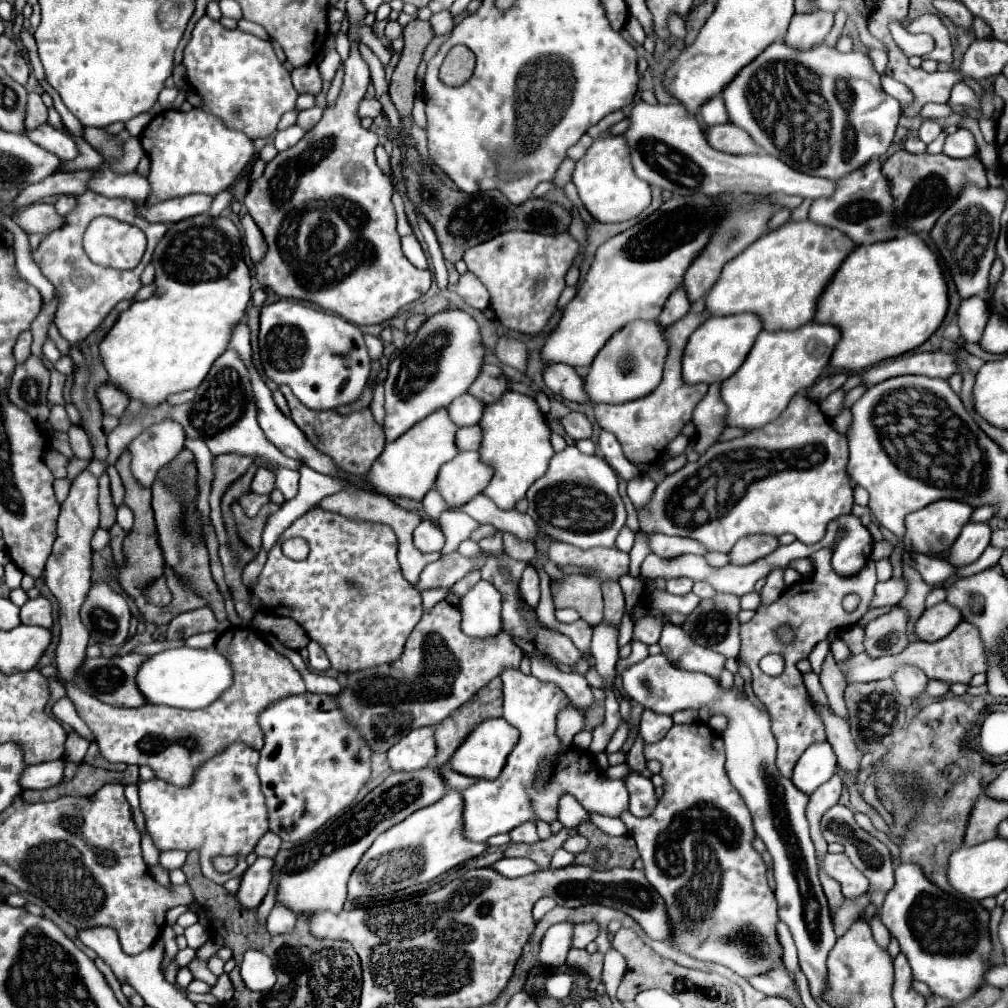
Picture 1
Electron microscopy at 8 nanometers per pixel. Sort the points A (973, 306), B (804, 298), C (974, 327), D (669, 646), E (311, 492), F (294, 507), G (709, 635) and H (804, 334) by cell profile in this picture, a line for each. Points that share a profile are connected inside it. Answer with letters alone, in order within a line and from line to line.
A C
B
D
E F
G
H

